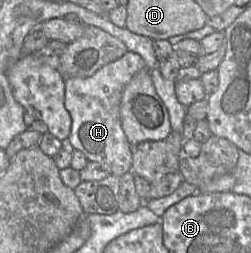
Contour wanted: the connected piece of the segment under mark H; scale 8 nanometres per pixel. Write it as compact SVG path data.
M127 51L121 58L106 64L90 77L71 77L65 80L64 105L72 121L71 131L67 140L74 149L81 151L88 161L103 164L110 174L118 177L128 171L132 171L132 146L127 140L120 120L122 93L133 76L145 68L146 63L139 54Z

